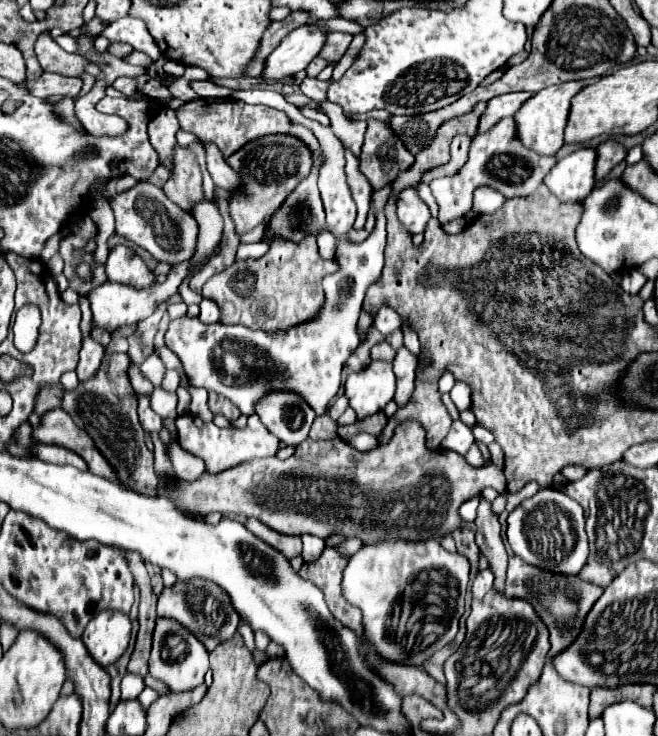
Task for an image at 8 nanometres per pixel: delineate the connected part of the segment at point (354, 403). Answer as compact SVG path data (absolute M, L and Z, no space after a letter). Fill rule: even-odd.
M371 362L367 368L349 374L345 380L345 396L359 418L383 410L395 396L395 374L391 364Z

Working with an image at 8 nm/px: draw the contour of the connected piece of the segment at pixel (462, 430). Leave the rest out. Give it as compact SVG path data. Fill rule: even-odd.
M455 420L453 426L451 426L451 430L449 430L449 434L447 434L447 438L441 442L441 448L467 454L467 450L471 448L473 442L475 442L475 438L473 438L471 426L467 426L461 420Z

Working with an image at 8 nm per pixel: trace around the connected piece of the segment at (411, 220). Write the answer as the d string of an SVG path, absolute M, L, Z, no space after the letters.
M413 188L401 190L397 194L397 216L409 234L423 232L427 226L427 220L431 218L427 204L415 194Z

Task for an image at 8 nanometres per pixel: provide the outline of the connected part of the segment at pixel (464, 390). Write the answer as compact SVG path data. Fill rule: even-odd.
M455 382L453 390L451 390L451 400L459 408L459 412L467 410L471 406L471 388L467 388L465 382Z

